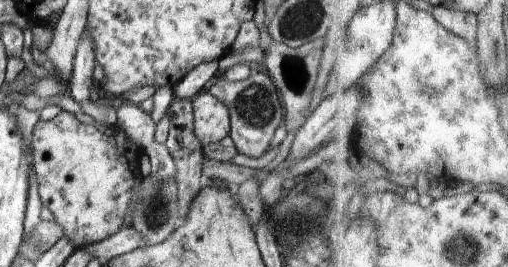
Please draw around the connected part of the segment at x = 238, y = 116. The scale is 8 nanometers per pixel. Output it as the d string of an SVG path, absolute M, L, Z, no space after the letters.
M251 71L244 81L231 82L224 77L215 77L210 84L210 93L228 108L231 117L229 133L238 153L246 157L260 157L267 152L274 131L284 123L285 111L273 79L258 71Z

